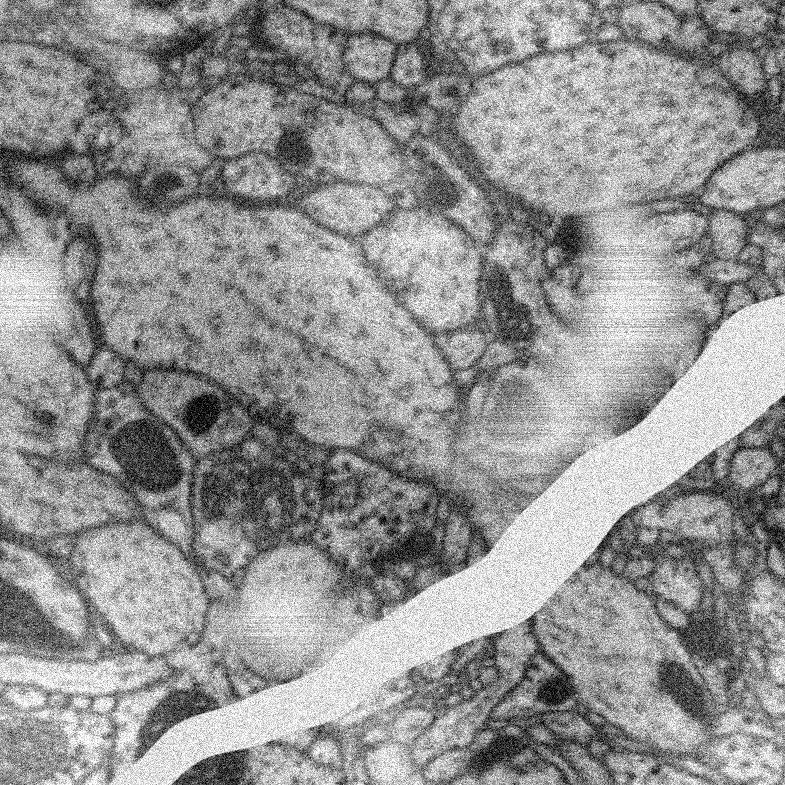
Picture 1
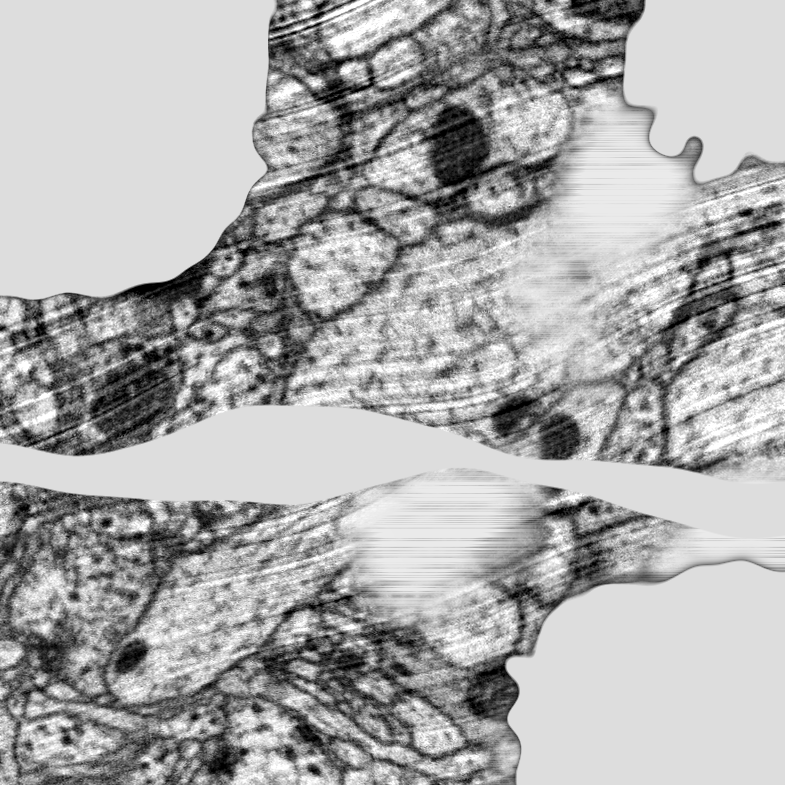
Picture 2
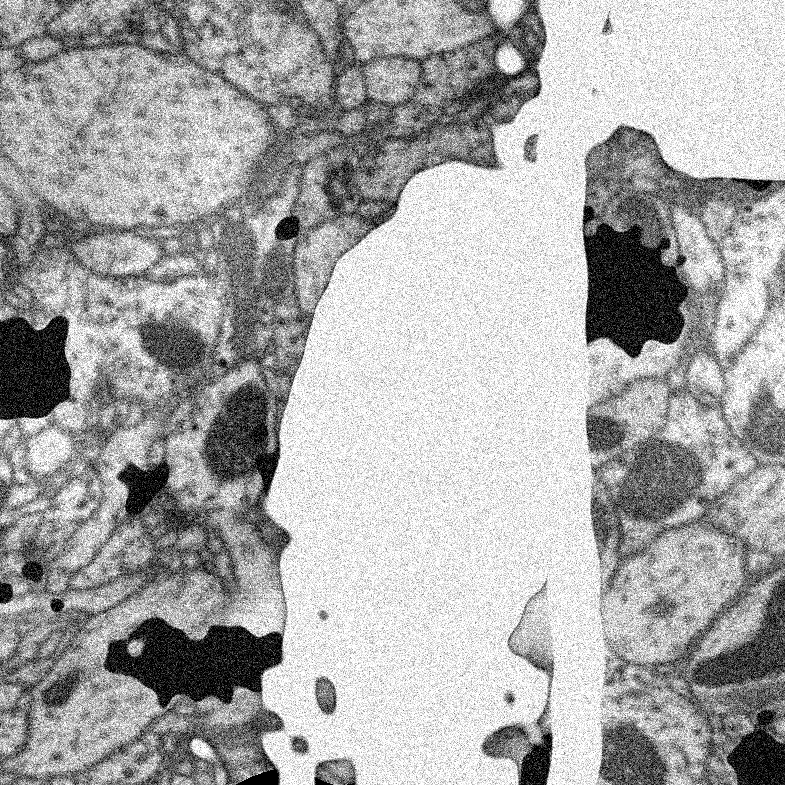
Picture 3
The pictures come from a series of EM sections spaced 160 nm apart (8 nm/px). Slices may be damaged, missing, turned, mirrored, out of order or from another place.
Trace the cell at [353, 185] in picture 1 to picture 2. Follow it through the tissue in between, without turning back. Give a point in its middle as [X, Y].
[409, 220]

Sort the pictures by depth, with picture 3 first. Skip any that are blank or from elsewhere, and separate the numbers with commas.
3, 1, 2

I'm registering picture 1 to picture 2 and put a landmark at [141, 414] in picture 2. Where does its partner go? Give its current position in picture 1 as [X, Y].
[625, 415]

